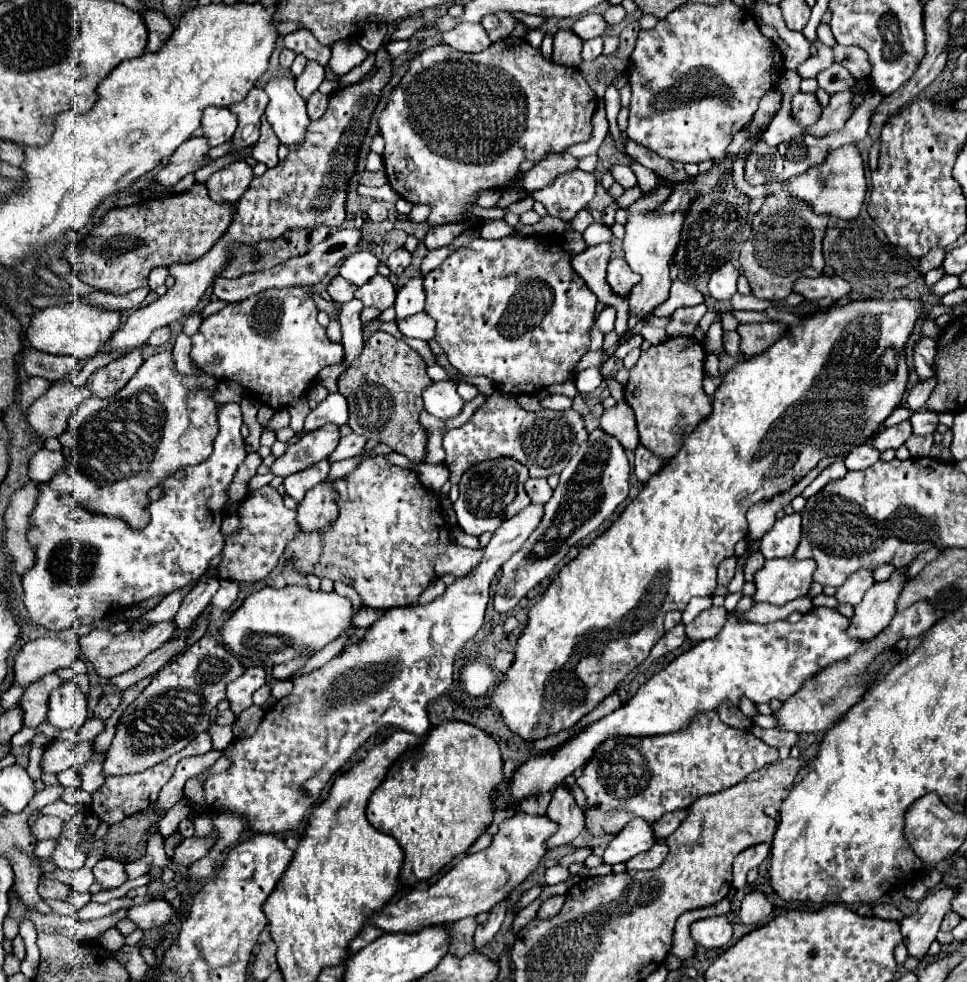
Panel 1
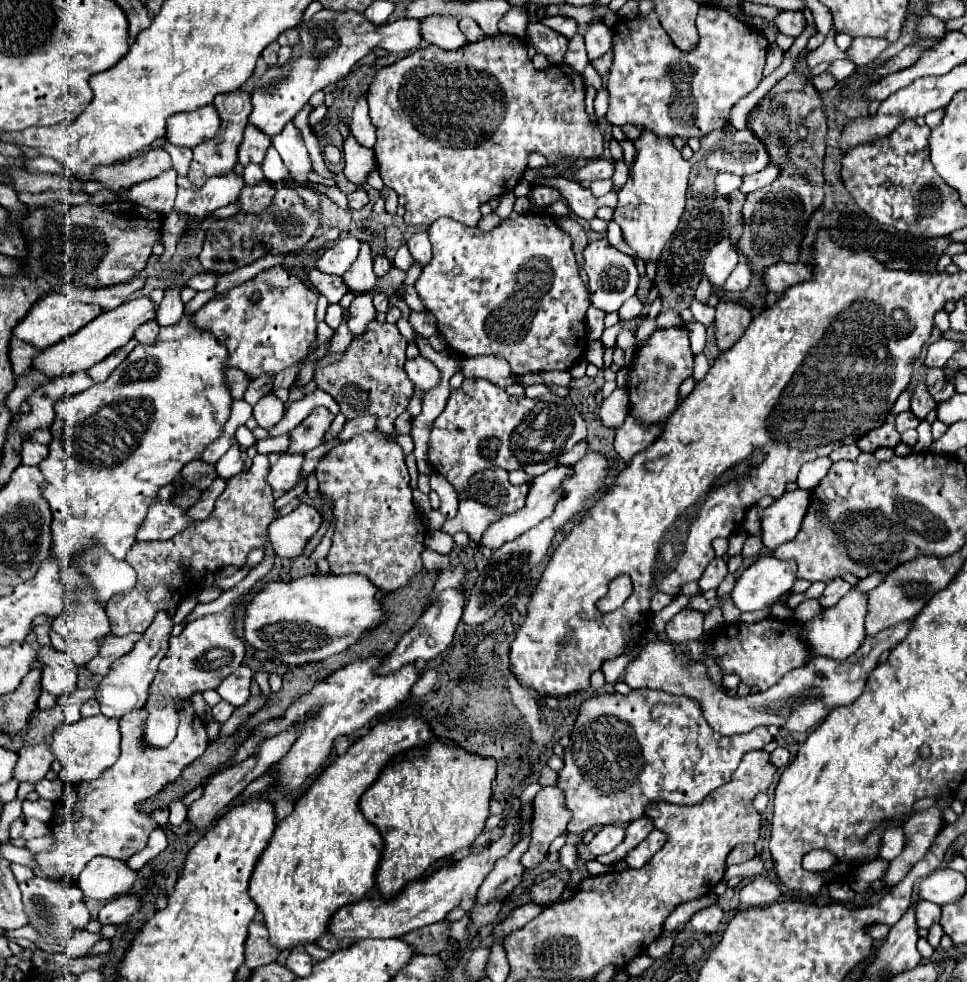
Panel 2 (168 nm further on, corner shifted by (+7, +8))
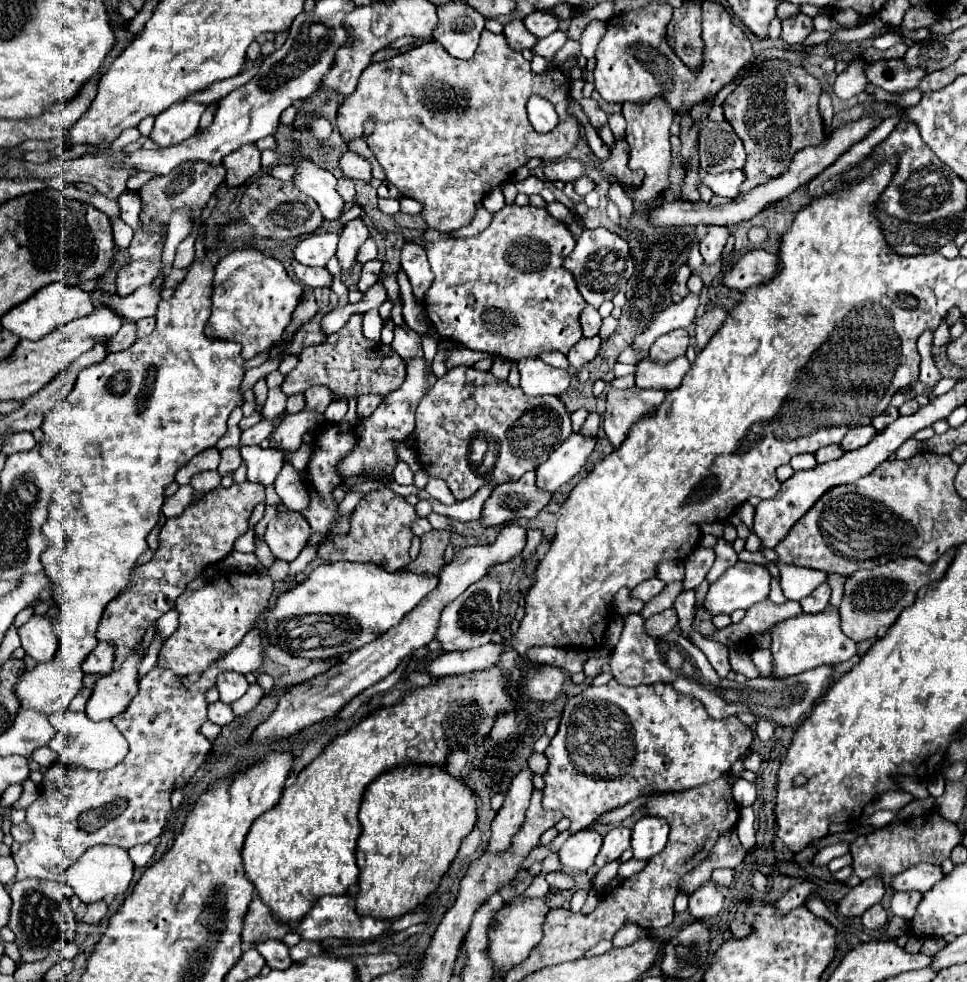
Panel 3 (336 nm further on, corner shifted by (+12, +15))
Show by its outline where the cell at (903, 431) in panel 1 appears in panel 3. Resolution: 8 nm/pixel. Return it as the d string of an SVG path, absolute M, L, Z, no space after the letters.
M869 424L869 426L851 428L851 430L845 434L845 438L843 438L841 446L843 446L843 450L845 450L845 452L849 452L849 450L857 450L857 448L861 448L861 446L869 444L875 436L877 436L877 430L875 430L871 424Z

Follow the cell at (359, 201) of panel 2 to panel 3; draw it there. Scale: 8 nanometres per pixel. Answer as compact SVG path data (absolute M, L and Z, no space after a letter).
M339 178L339 182L337 182L337 192L339 192L339 196L341 196L345 202L353 202L353 200L355 200L353 180L349 180L349 178Z

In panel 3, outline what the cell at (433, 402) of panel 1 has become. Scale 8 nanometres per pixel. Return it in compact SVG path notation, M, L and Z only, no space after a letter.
M407 324L405 326L395 326L395 338L393 338L393 350L405 360L413 358L423 358L423 348L421 348L421 336L413 332Z

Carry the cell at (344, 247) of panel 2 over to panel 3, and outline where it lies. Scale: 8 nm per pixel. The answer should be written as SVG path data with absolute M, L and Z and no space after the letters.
M335 232L309 234L297 244L293 256L297 262L305 266L327 266L327 262L335 256L337 242L339 242L339 234Z

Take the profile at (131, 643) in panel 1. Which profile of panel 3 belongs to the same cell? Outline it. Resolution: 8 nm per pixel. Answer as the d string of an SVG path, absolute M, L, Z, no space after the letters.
M99 642L95 646L95 650L85 658L83 672L85 674L99 674L99 676L103 676L103 672L111 672L113 660L115 660L115 644Z

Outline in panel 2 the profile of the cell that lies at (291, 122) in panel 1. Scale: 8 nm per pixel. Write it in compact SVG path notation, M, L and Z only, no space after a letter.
M288 123L280 135L272 137L272 145L280 153L284 165L288 167L292 181L300 187L306 187L308 173L312 171L312 161L304 147L302 133L292 123Z

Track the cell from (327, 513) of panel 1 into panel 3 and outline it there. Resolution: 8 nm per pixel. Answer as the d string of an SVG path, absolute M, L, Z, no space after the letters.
M281 512L273 522L269 522L265 532L265 542L271 548L273 556L293 562L299 552L305 548L311 534L311 526L299 512Z

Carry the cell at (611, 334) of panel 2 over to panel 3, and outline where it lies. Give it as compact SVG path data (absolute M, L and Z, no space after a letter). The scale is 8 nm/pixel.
M599 336L581 338L579 344L575 344L575 348L571 348L567 358L569 358L573 370L581 370L581 366L591 362L597 356L597 352L599 352Z

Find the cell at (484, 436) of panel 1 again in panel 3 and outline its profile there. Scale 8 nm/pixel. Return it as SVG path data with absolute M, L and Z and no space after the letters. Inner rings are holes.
M457 366L449 370L437 384L423 396L417 406L417 450L423 470L429 476L447 482L457 500L471 498L487 480L507 482L521 478L527 470L537 468L563 444L571 434L571 416L565 404L557 396L527 396L521 388L513 388L507 382L499 382L491 372L479 372L475 368ZM491 440L497 442L497 462L491 466Z

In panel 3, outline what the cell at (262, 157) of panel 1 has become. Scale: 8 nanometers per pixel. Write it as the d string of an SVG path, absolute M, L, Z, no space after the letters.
M250 143L225 156L223 164L227 168L227 184L239 186L261 170L261 152L255 143Z

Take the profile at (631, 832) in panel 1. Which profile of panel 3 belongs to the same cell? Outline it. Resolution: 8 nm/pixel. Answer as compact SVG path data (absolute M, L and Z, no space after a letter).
M585 828L583 832L569 836L569 840L559 850L559 858L565 866L573 868L575 872L587 870L593 864L601 844L603 836L593 828Z

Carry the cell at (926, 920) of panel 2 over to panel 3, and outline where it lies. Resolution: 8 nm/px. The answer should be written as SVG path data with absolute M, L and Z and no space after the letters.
M897 892L891 900L891 910L893 914L897 916L903 916L905 920L911 920L917 912L917 906L921 902L921 896L919 892Z

